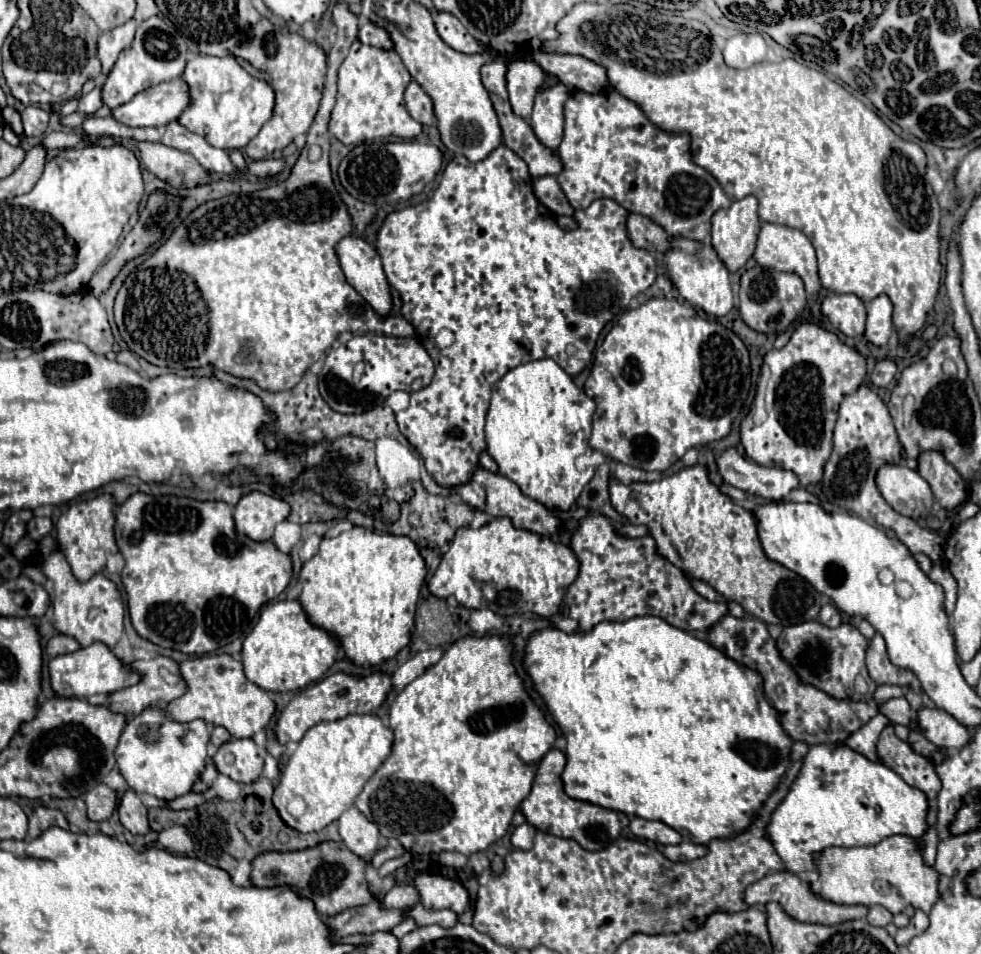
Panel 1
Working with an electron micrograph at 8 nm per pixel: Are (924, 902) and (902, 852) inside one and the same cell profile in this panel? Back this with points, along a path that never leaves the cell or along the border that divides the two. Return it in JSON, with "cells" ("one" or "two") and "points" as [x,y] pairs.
{"cells":"one","points":[[908,884]]}

